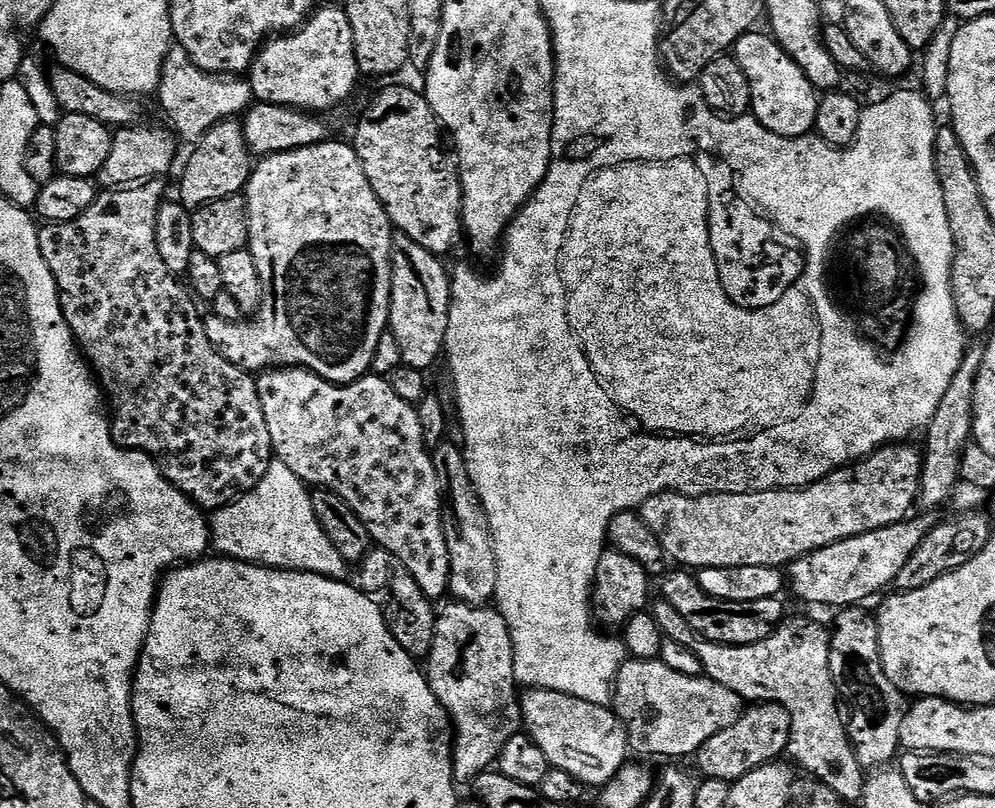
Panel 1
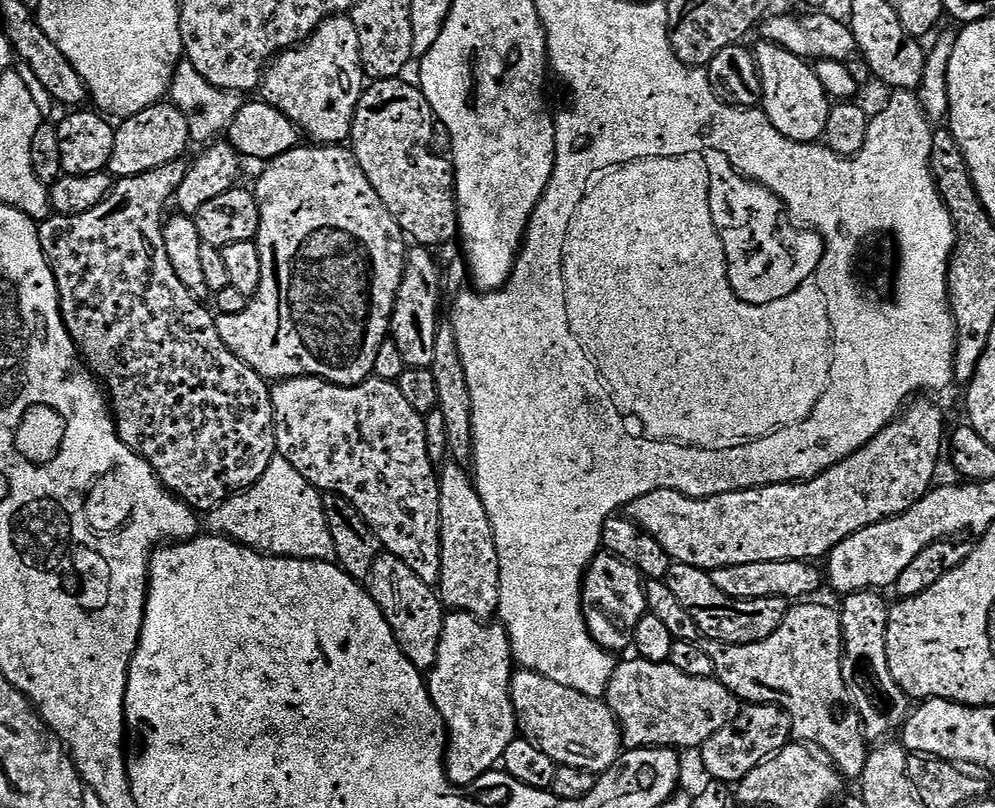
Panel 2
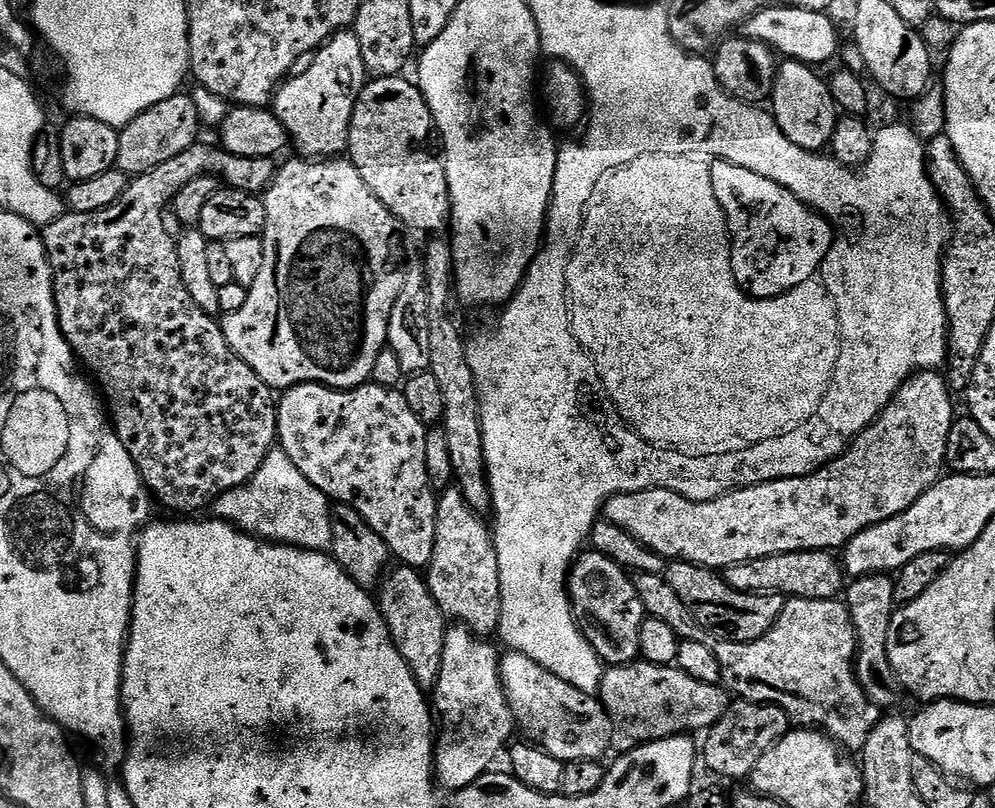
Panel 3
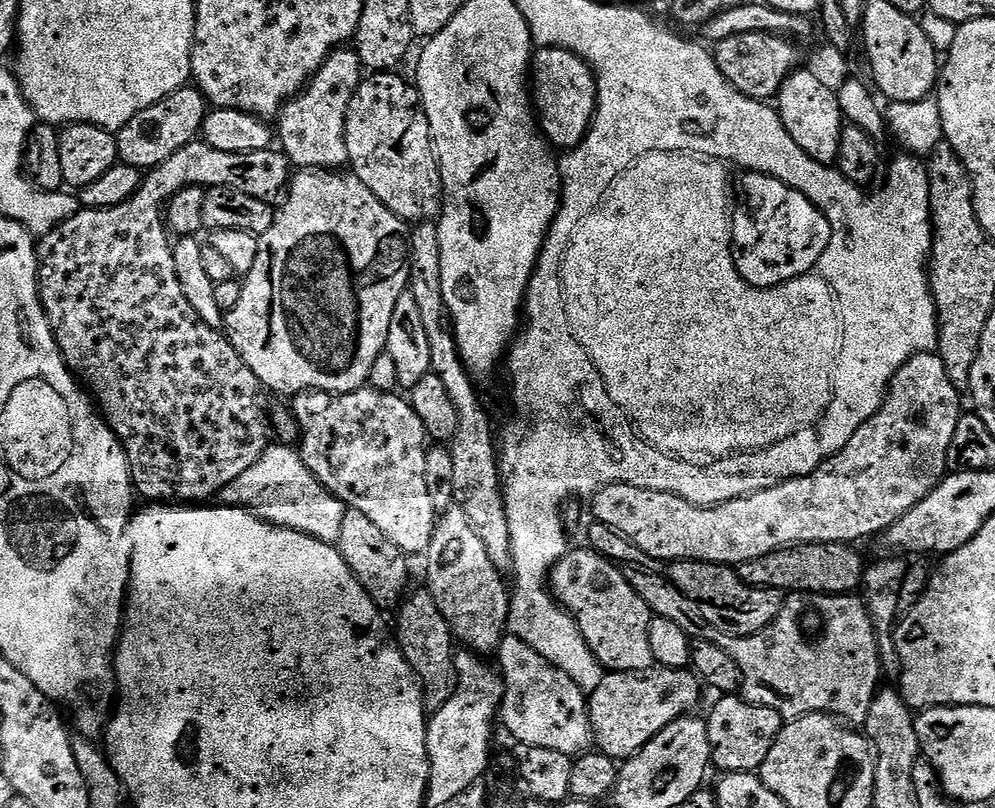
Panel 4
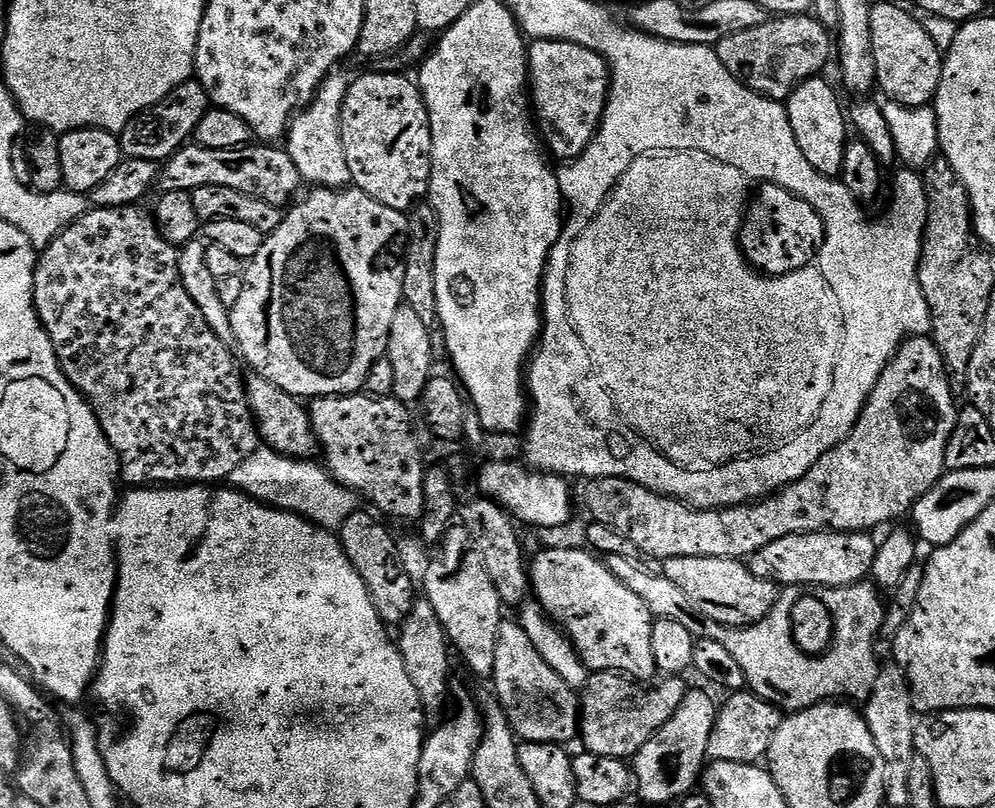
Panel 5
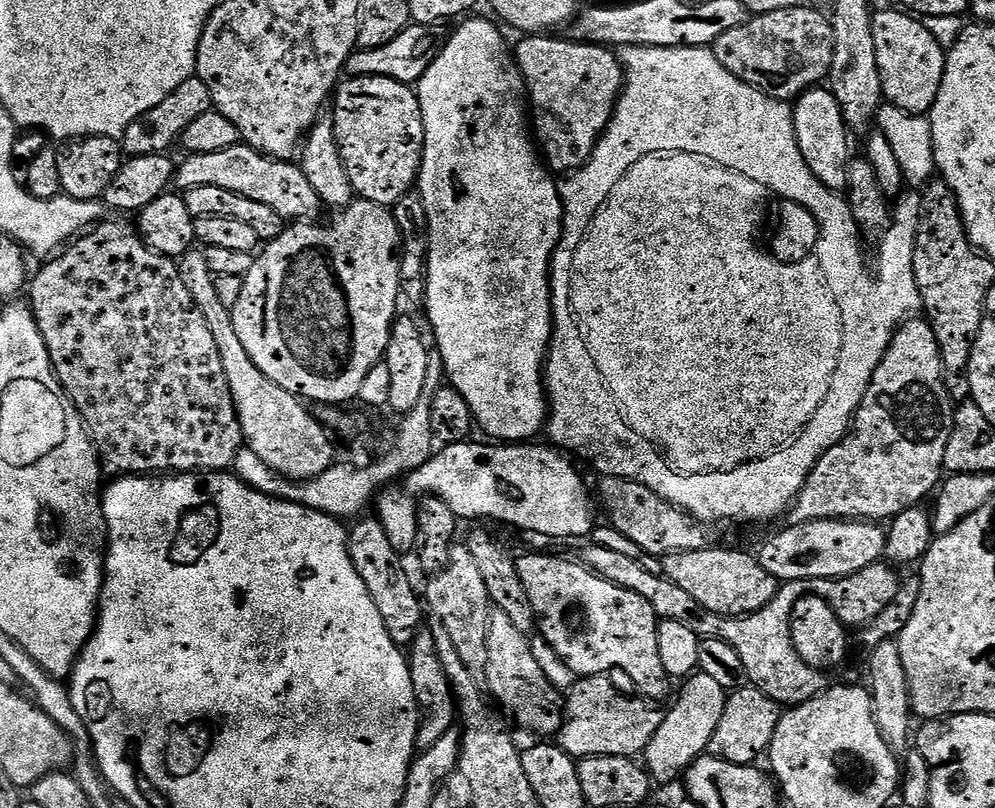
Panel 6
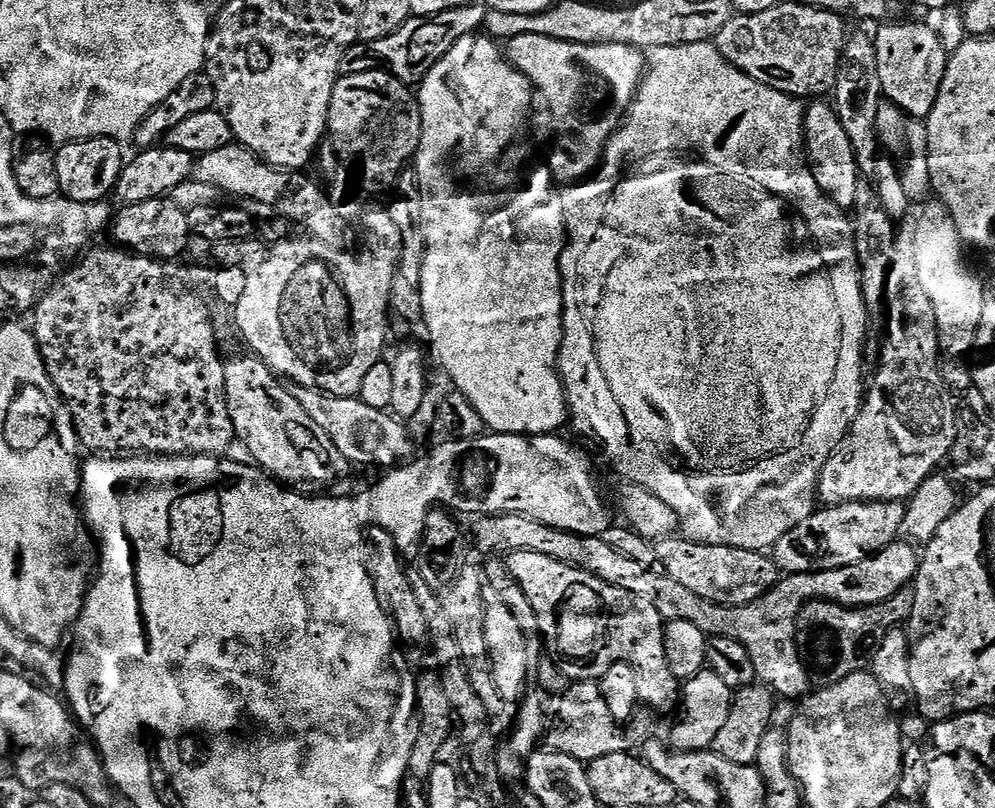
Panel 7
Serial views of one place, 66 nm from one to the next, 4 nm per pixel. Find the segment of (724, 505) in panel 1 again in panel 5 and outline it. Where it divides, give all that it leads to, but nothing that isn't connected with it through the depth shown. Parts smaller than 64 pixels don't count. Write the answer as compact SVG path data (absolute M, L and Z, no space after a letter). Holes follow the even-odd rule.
M931 335L914 336L904 341L903 346L894 354L894 358L886 366L886 370L882 370L882 374L878 378L870 398L864 404L864 409L854 426L854 430L850 430L850 434L841 444L834 446L826 454L822 454L822 458L818 458L815 466L801 480L788 485L787 488L761 499L759 502L737 504L731 508L719 510L694 510L691 504L683 500L677 500L675 496L663 496L661 492L650 490L638 482L630 482L626 478L618 478L617 476L602 476L587 481L588 489L584 492L584 504L588 507L588 512L592 515L591 519L595 523L602 526L610 526L610 530L618 530L618 534L622 534L622 538L630 538L630 542L634 542L634 546L638 546L638 550L642 550L642 554L646 554L653 561L657 560L657 562L663 562L670 558L694 558L695 556L698 558L744 560L747 557L753 556L758 550L762 550L762 546L770 546L770 542L778 542L778 538L786 538L790 534L806 534L807 532L868 532L873 530L872 528L878 527L879 524L889 523L888 525L891 525L893 522L896 522L891 522L891 520L896 520L899 516L907 517L911 513L913 506L940 481L940 477L946 471L944 467L946 446L950 442L950 434L956 425L957 415L958 400L950 390L950 382L948 381L948 375L944 369L942 354L938 350L938 346L932 341Z

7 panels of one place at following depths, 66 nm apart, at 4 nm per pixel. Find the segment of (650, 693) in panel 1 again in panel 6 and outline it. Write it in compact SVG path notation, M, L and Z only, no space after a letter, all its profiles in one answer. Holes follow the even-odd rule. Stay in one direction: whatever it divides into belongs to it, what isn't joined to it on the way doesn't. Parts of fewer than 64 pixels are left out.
M611 675L590 676L577 679L567 689L562 704L564 722L558 729L558 746L567 756L630 756L639 757L649 742L658 734L664 721L659 703L639 694L623 696L612 685Z

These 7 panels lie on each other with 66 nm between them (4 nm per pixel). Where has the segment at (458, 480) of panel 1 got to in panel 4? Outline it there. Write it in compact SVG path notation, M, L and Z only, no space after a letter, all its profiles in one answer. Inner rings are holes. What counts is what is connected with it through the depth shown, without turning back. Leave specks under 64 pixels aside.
M450 507L439 513L434 538L426 553L428 559L428 584L426 590L438 602L442 618L450 626L453 637L460 640L469 652L488 658L499 649L508 632L508 614L510 612L509 585L504 584L505 577L490 562L482 538L474 534L470 518L461 508Z

